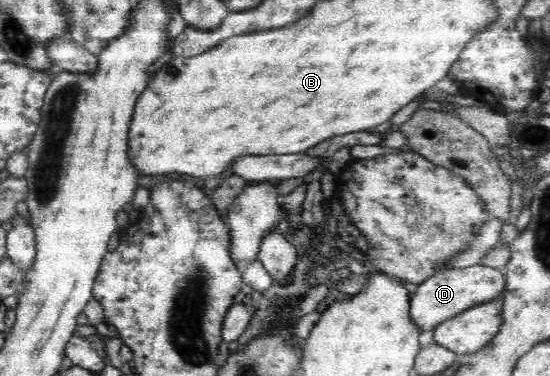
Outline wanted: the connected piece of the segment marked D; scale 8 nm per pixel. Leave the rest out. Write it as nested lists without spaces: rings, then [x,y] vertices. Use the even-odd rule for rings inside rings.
[[[482,264],[462,269],[444,268],[417,285],[417,290],[411,295],[409,315],[421,333],[433,331],[446,319],[500,297],[505,285],[504,270],[500,268],[486,267]]]

